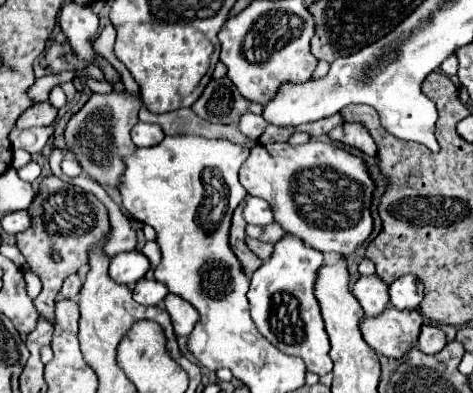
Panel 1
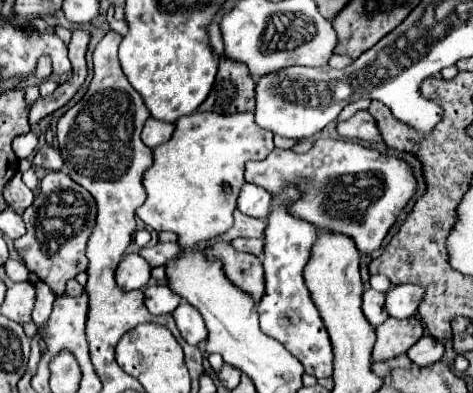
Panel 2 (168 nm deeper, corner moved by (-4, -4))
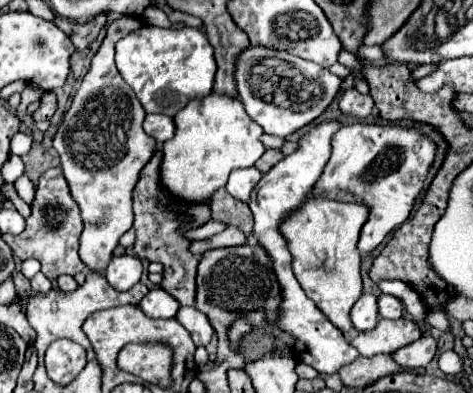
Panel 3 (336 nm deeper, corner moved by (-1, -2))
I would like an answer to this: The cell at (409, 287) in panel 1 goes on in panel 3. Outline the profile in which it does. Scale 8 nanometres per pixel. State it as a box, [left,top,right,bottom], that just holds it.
[379,295,403,319]

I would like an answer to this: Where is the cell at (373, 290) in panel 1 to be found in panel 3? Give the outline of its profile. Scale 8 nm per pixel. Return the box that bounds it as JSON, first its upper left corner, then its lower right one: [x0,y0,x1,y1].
[351,293,377,331]

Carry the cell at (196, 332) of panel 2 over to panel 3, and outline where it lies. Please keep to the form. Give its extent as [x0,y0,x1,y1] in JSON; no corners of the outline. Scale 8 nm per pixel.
[175,307,215,347]

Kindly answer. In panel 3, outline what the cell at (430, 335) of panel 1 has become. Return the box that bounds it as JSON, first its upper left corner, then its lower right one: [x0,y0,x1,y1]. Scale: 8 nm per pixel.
[393,337,437,371]

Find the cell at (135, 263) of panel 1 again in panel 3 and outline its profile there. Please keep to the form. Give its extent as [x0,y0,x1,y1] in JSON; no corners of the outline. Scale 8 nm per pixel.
[105,255,141,291]

